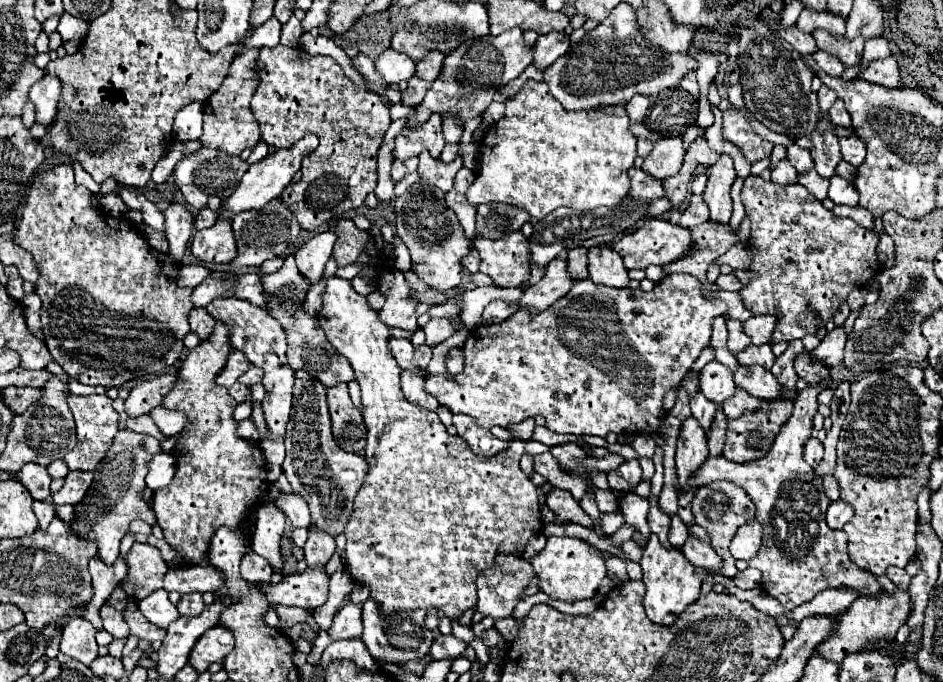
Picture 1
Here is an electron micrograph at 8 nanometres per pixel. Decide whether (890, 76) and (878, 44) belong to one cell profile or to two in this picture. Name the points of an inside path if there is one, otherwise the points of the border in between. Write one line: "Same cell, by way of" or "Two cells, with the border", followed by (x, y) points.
Two cells, with the border (863, 79), (864, 72), (866, 72), (867, 67), (870, 66), (872, 62), (875, 62), (879, 59), (887, 58), (891, 55)

